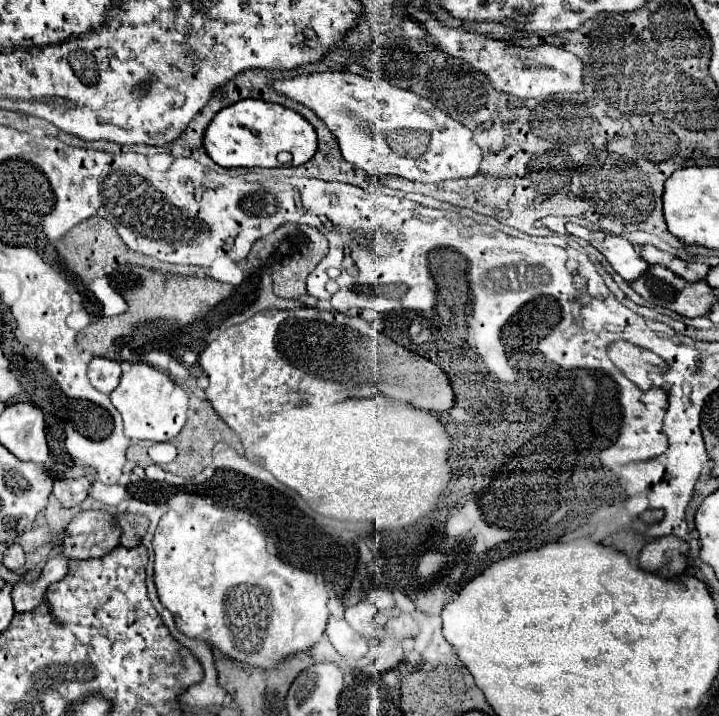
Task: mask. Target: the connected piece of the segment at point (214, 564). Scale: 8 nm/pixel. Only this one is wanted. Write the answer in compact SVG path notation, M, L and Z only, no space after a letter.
M186 492L175 494L164 503L165 513L153 534L155 586L159 600L173 614L181 632L205 640L225 656L259 668L273 668L279 660L311 648L321 638L329 618L327 588L313 572L299 570L269 554L257 526L237 518L242 510L219 505L211 496Z

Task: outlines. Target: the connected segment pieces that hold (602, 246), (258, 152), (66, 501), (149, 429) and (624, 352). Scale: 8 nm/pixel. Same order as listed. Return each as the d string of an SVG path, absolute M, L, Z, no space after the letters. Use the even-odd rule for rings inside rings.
M567 224L567 232L577 238L583 238L591 246L595 246L607 258L607 262L613 266L613 270L629 284L635 282L637 278L641 278L649 270L649 264L639 256L639 252L633 248L633 244L621 236L593 232L593 230L587 230L577 224Z
M239 100L227 106L211 120L205 132L205 150L223 168L273 168L277 154L287 150L293 154L293 164L301 166L317 152L317 134L313 126L295 110L263 100Z
M75 478L75 480L55 480L53 484L53 496L67 508L77 506L83 502L83 498L89 492L89 480L87 478Z
M143 362L133 364L131 370L121 376L119 386L111 392L111 402L123 416L127 438L167 442L171 440L171 436L177 436L181 432L183 426L173 426L173 394L161 394L159 388L161 388L161 370Z
M625 340L609 344L609 358L641 390L651 388L649 372L665 372L667 370L667 364L663 358L659 358L651 350L643 350Z

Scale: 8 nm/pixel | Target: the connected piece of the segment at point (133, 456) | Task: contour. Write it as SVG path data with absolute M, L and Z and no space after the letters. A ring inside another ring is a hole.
M139 442L137 446L129 446L127 460L137 462L139 466L147 466L149 464L149 460L147 460L147 446L149 446L149 442Z

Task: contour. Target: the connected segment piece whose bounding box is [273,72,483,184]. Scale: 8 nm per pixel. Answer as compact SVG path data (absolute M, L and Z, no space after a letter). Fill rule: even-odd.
M323 72L275 80L273 88L311 108L337 136L343 158L369 174L395 174L431 184L479 174L483 152L473 142L473 132L445 112L435 112L437 108L431 100L411 90L395 88L383 78Z

